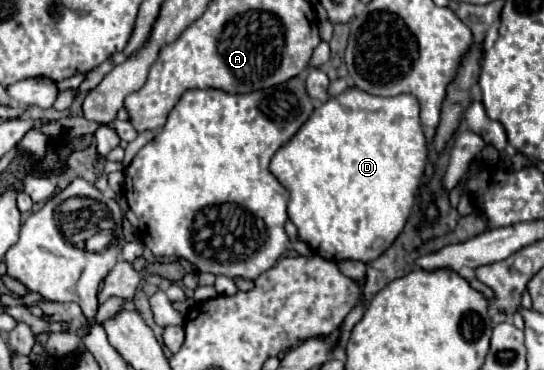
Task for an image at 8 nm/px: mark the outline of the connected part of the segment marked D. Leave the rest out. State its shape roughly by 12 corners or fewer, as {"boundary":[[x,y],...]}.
{"boundary":[[412,94],[328,98],[272,158],[298,236],[376,260],[428,164]]}

